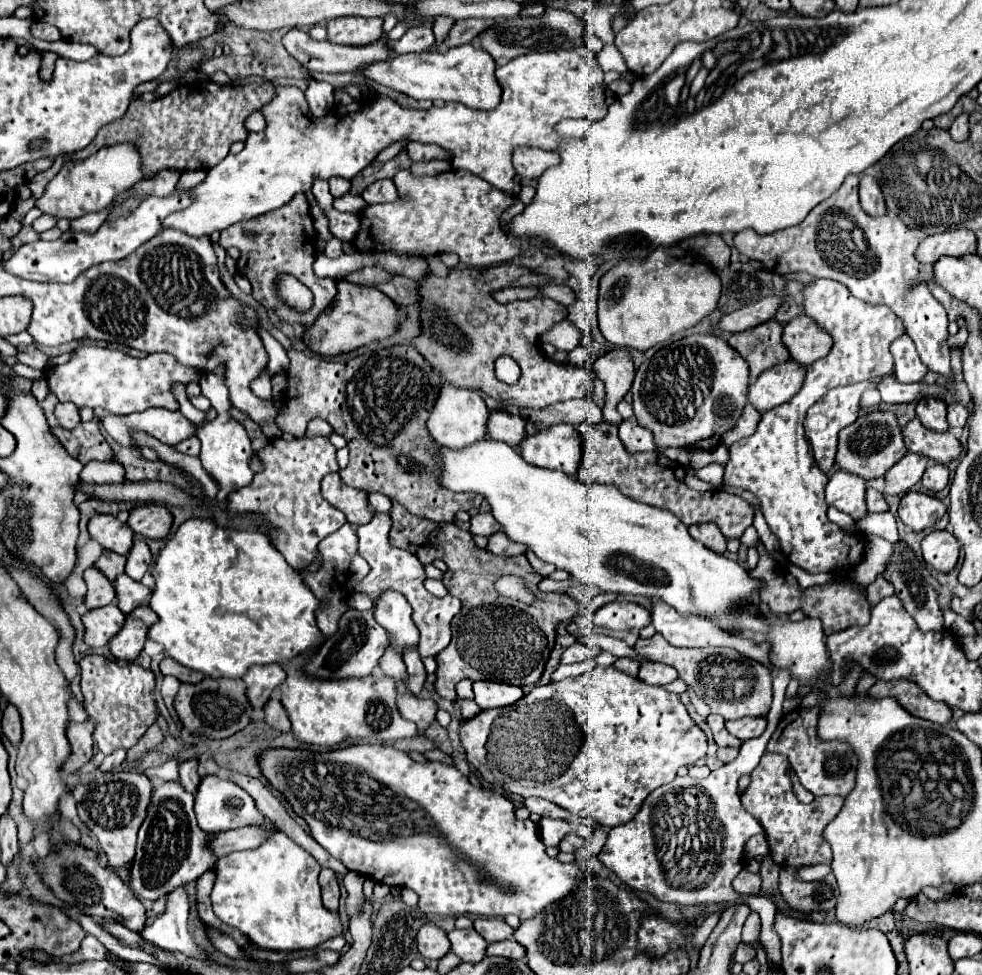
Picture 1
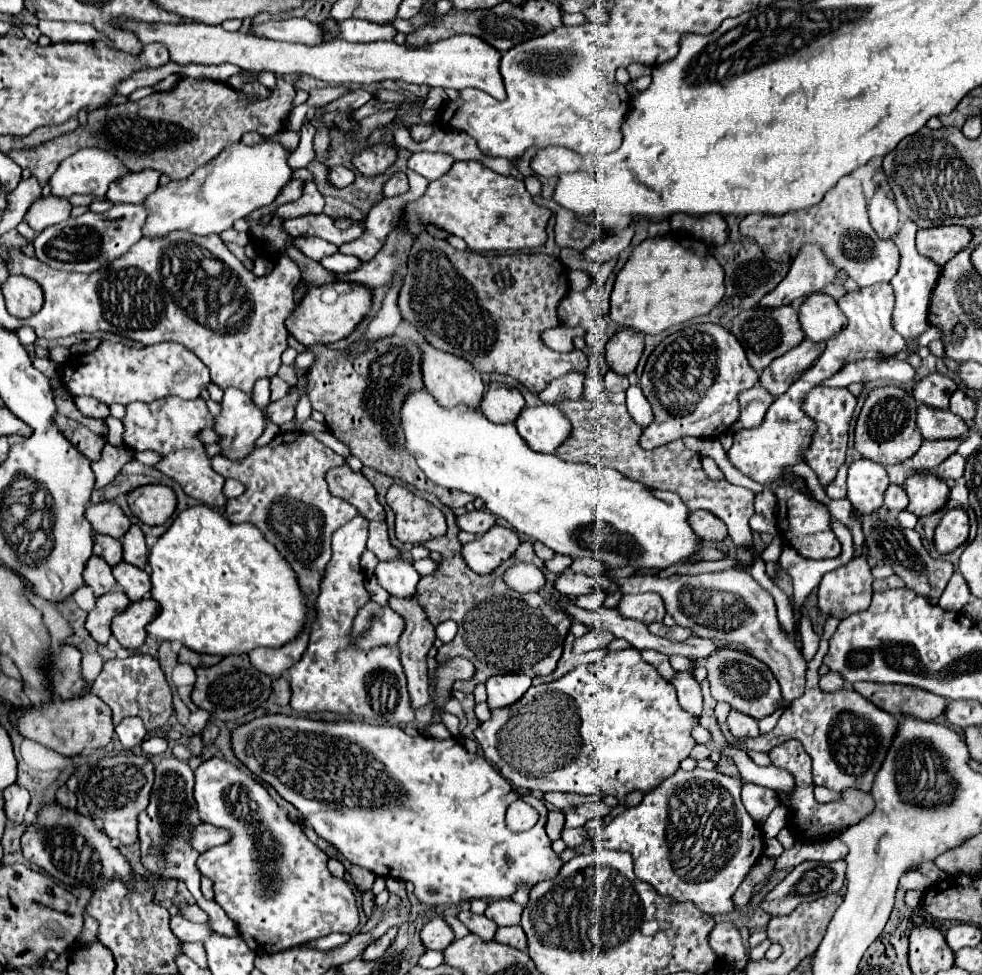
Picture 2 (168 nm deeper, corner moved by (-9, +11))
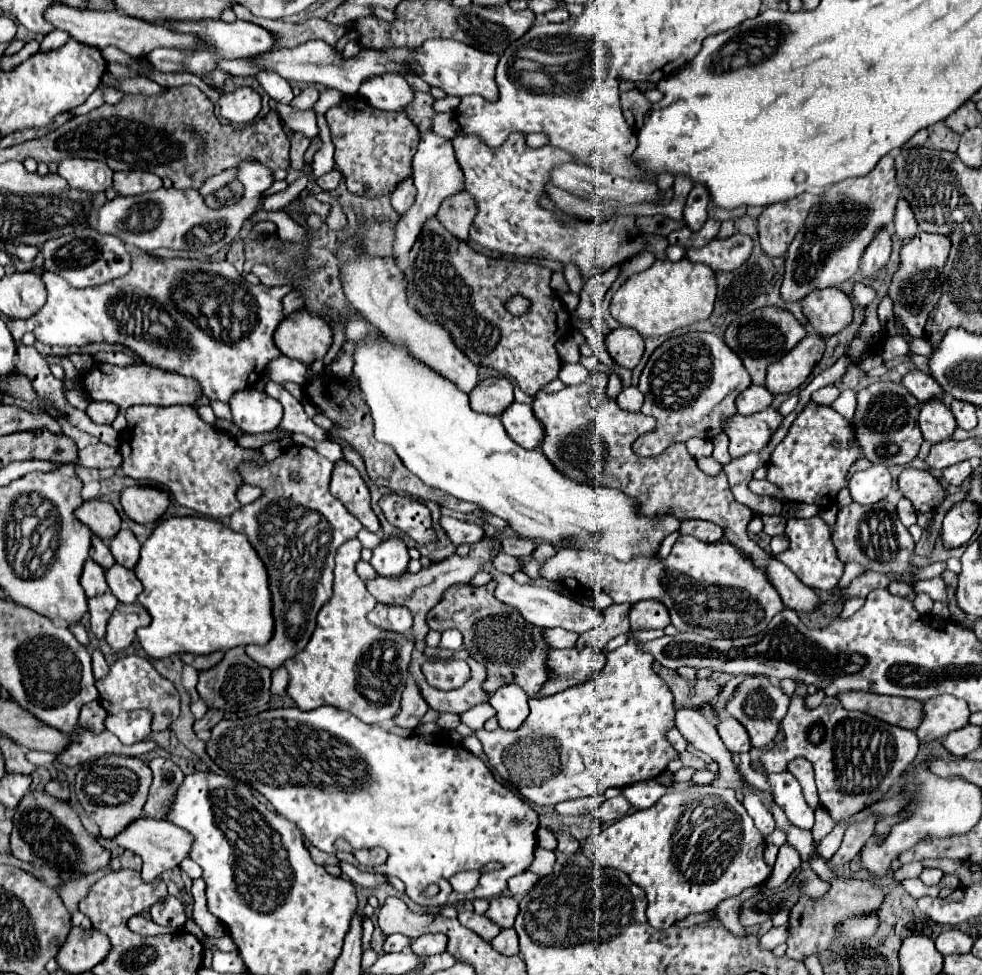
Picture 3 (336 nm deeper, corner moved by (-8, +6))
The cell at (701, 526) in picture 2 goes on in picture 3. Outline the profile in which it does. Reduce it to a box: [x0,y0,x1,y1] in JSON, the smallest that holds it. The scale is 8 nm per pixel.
[680,519,724,543]

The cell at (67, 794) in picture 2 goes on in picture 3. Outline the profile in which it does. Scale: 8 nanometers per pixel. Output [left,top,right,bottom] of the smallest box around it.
[46,781,70,801]

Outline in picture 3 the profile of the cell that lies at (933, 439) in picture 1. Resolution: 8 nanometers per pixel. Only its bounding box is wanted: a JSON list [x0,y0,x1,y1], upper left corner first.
[920,401,956,443]

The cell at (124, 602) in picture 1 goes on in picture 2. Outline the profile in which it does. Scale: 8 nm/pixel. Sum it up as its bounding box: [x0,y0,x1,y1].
[113,562,151,602]

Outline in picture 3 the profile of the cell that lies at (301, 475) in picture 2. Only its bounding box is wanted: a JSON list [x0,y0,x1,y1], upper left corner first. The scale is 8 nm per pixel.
[230,445,360,671]

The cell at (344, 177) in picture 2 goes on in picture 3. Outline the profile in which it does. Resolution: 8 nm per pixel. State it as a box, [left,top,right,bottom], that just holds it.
[316,169,342,191]

